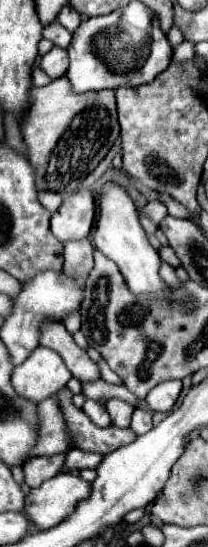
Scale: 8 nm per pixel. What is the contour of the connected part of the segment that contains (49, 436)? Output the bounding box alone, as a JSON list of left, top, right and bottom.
[32,397,74,455]

